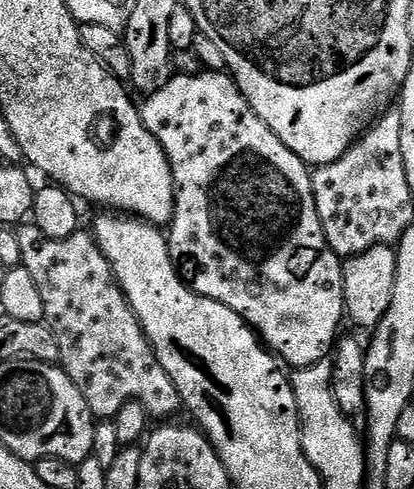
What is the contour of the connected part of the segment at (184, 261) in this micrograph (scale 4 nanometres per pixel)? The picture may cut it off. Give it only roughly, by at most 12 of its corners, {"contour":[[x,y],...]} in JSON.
{"contour":[[226,71],[140,107],[170,256],[291,368],[330,359],[344,263],[311,168]]}

